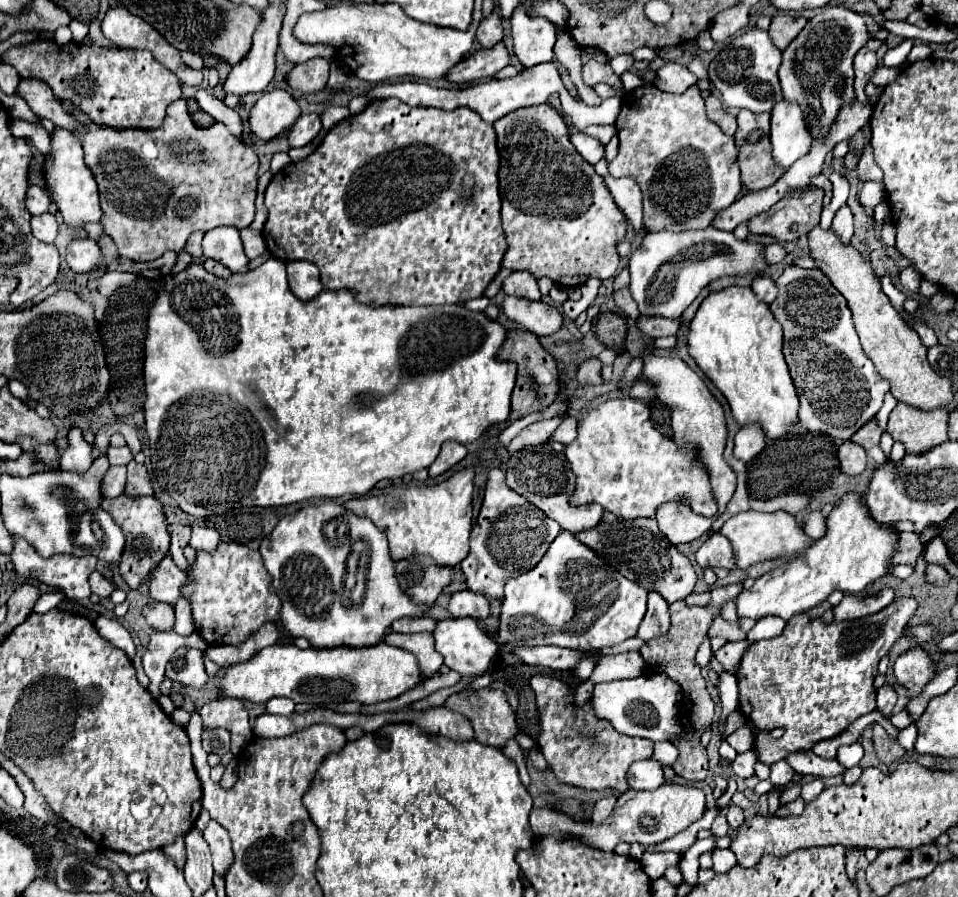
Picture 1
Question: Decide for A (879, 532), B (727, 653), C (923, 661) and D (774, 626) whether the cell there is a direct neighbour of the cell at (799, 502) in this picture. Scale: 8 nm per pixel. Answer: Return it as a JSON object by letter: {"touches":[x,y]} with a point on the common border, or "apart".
{"A":"apart","B":"apart","C":"apart","D":"apart"}

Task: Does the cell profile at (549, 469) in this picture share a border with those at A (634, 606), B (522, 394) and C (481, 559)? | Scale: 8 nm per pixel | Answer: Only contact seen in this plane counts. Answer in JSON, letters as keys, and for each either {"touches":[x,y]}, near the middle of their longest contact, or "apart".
{"A":{"touches":[568,531]},"B":"apart","C":{"touches":[528,500]}}

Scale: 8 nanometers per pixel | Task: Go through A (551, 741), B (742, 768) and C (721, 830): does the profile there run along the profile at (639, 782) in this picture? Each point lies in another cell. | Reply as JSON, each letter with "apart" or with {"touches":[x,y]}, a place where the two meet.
{"A":{"touches":[630,765]},"B":"apart","C":"apart"}

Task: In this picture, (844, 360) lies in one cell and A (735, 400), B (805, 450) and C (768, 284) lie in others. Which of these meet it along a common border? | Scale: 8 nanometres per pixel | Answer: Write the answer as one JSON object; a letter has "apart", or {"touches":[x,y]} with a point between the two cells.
{"A":{"touches":[786,361]},"B":{"touches":[823,433]},"C":{"touches":[777,292]}}

